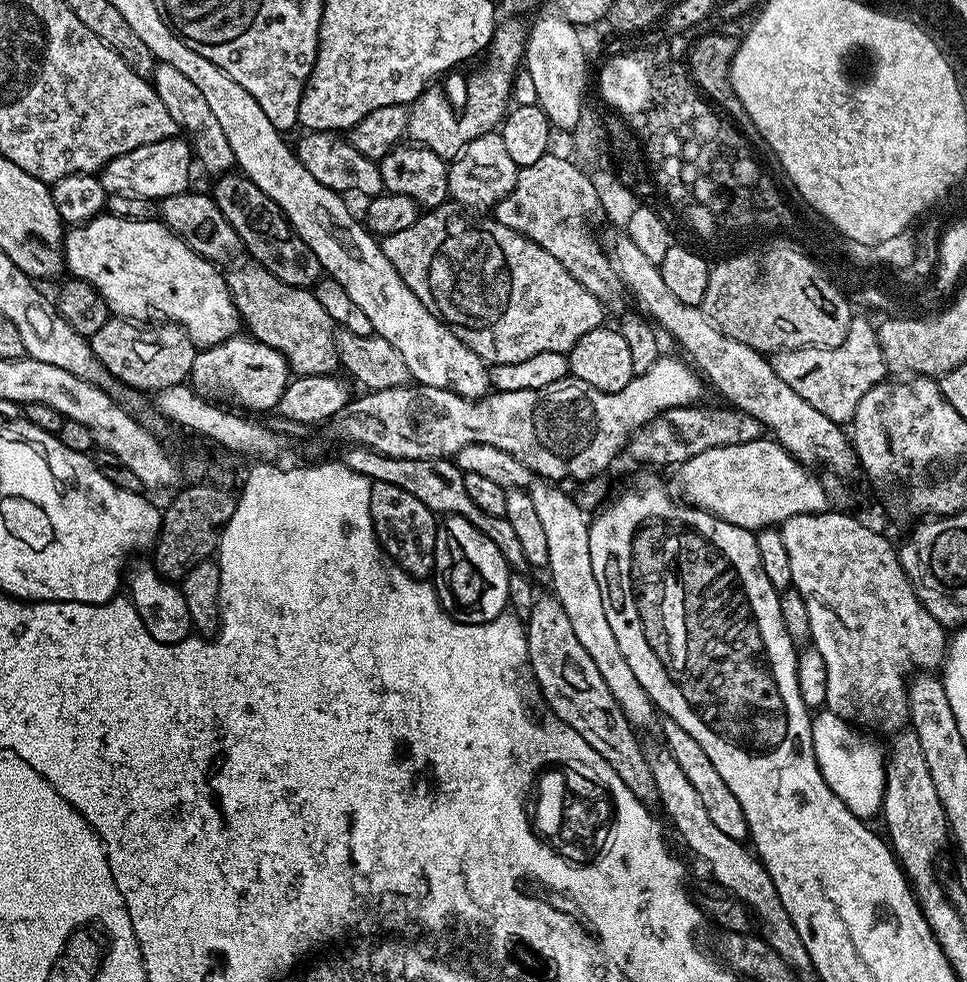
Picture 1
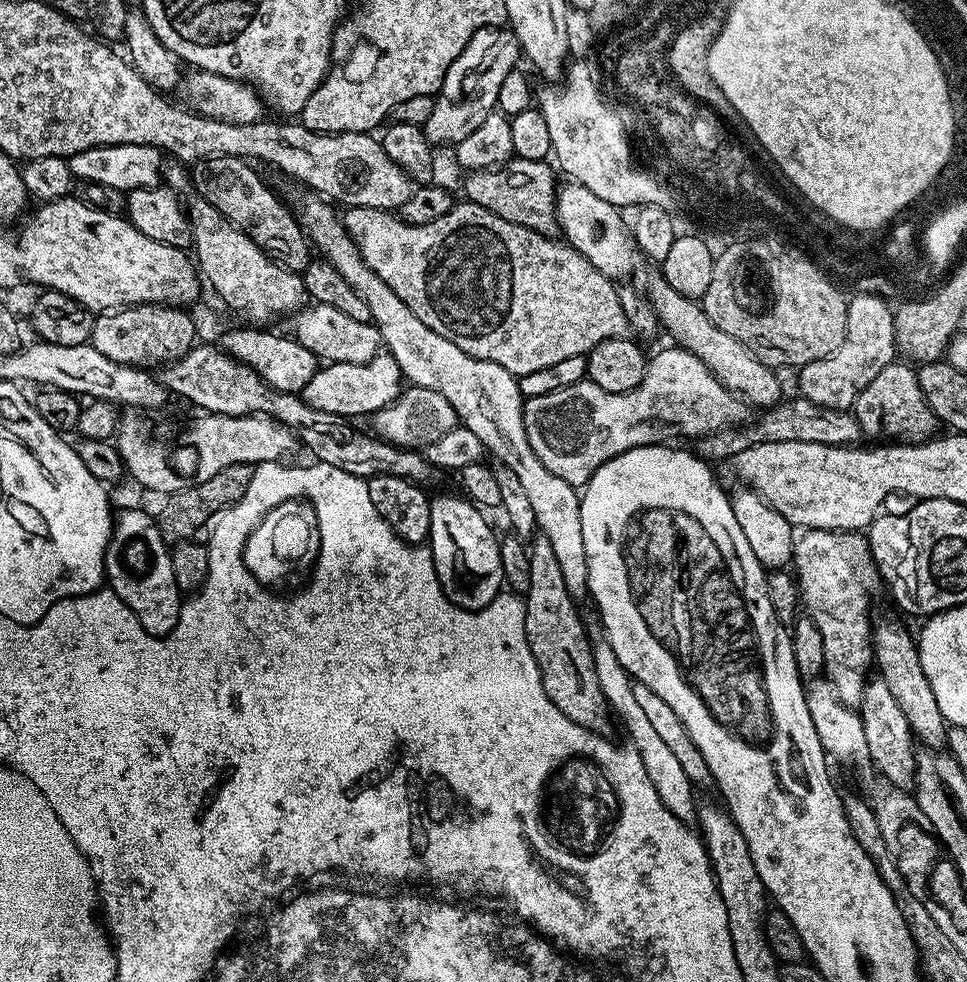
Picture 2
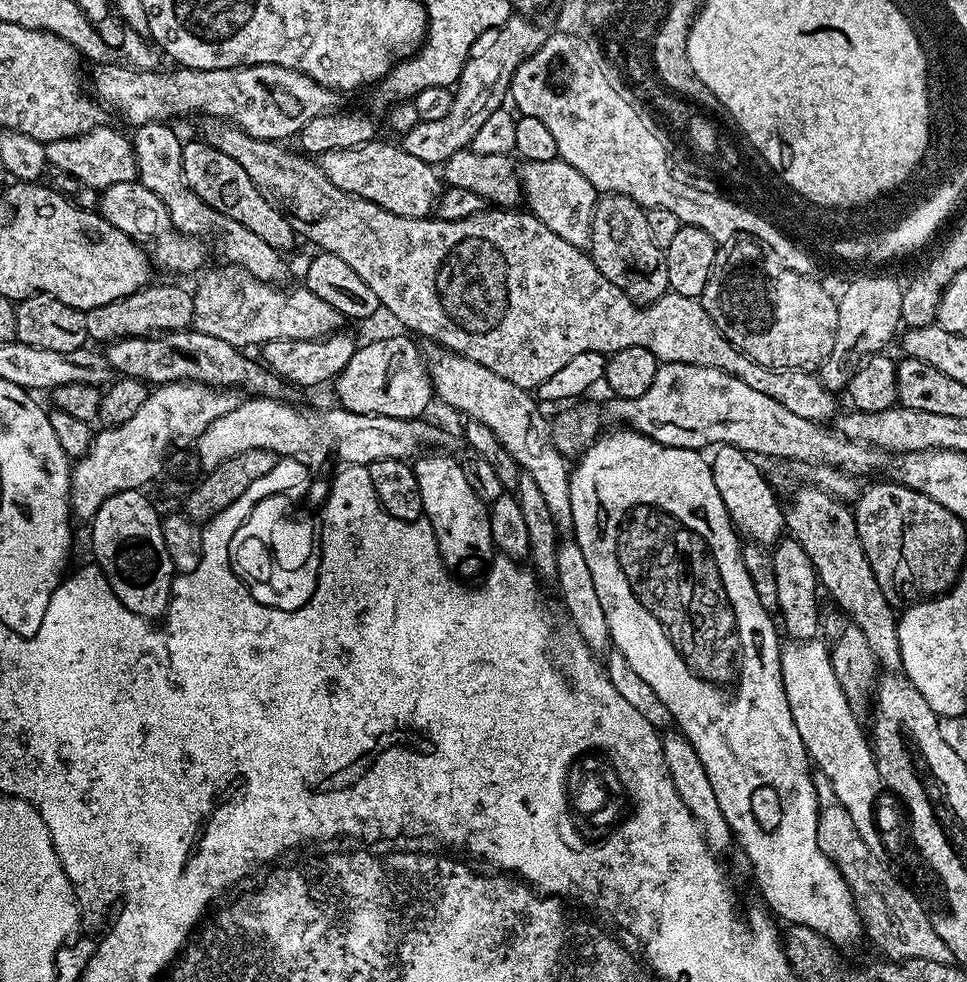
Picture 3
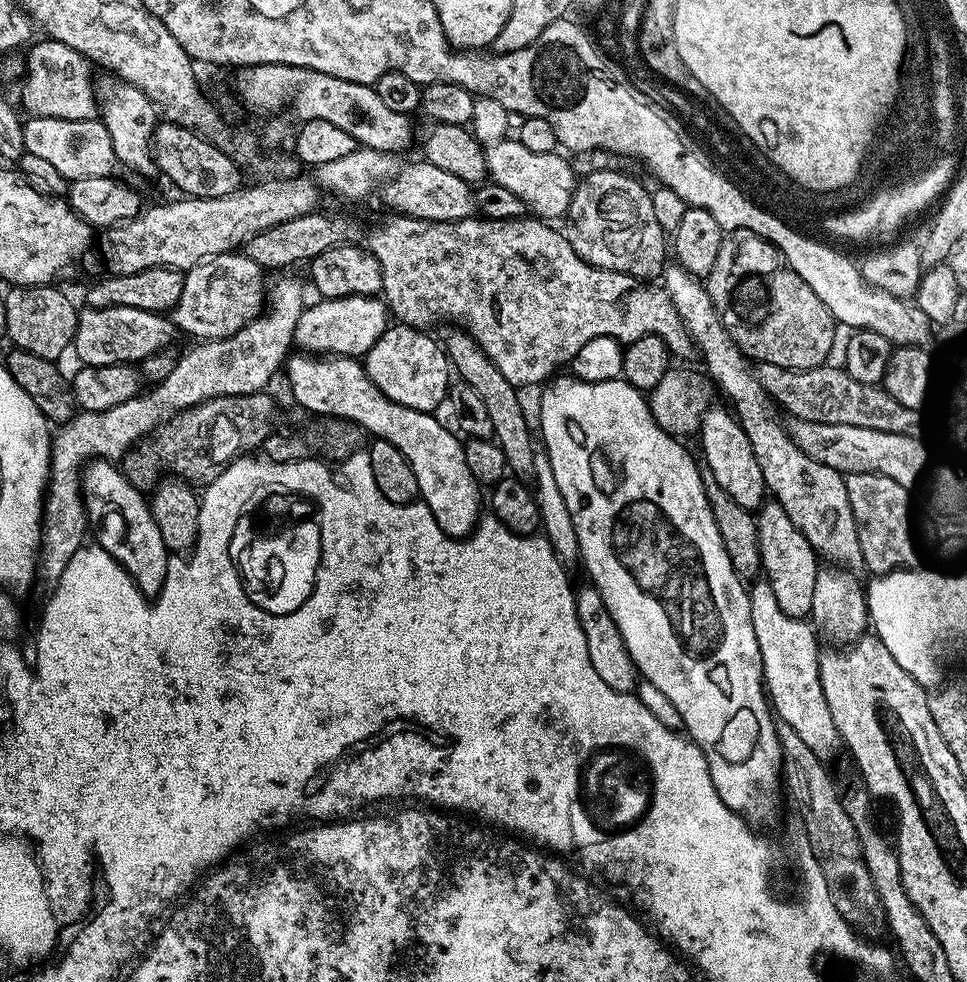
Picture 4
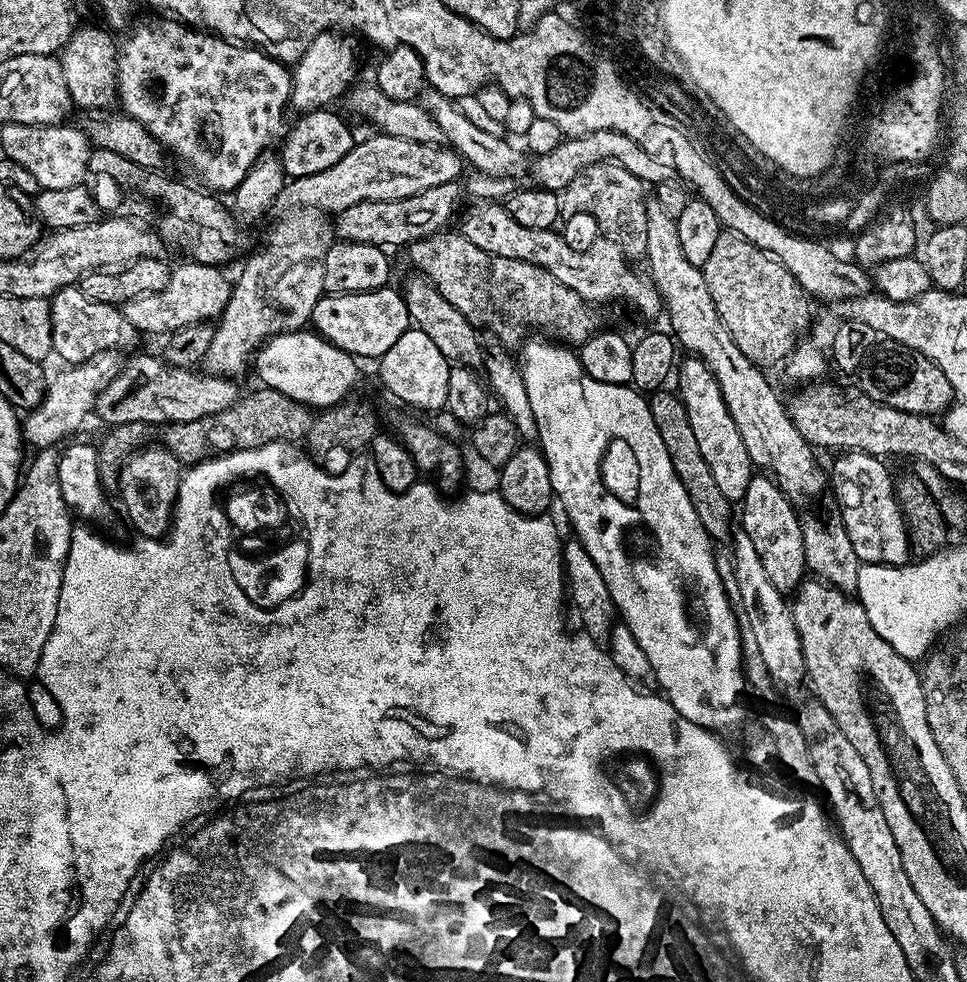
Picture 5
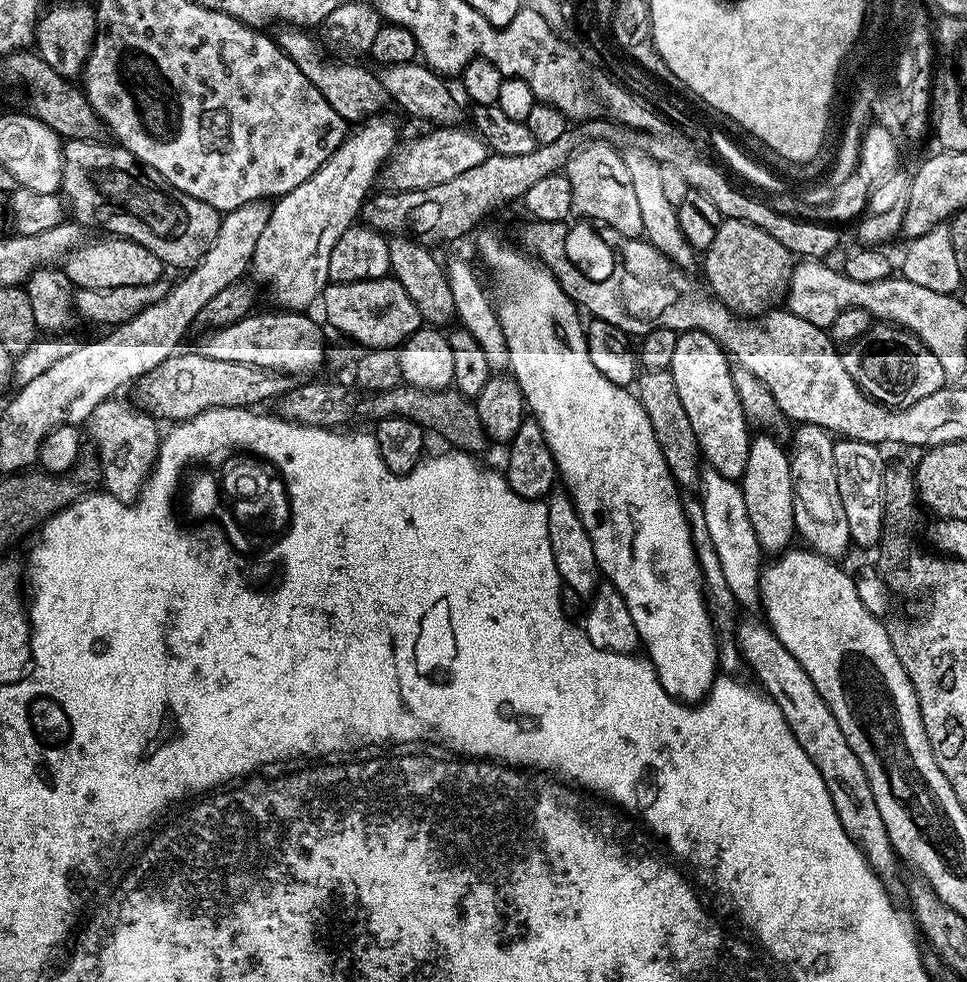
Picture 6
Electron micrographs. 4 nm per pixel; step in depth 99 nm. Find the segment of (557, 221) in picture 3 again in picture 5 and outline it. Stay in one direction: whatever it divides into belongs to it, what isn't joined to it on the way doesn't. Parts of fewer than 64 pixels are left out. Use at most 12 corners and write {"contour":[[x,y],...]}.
{"contour":[[428,86],[418,103],[477,173],[516,178],[528,158]]}

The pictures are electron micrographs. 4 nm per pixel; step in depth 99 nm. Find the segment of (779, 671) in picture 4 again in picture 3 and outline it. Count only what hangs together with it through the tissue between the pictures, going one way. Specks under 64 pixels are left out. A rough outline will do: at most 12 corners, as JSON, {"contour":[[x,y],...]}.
{"contour":[[785,643],[784,693],[808,751],[872,856],[874,748],[829,645]]}

